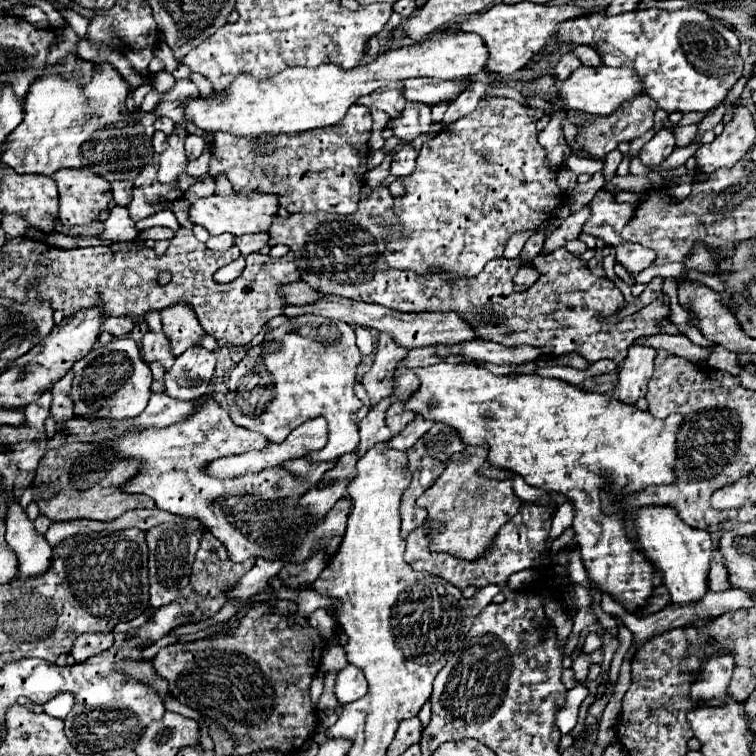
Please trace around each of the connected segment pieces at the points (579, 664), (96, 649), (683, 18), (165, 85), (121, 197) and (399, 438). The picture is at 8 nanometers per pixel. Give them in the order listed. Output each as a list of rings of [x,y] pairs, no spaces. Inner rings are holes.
[[[580,655],[574,663],[572,663],[572,669],[574,669],[574,675],[578,681],[586,681],[586,675],[588,675],[588,667],[590,667],[590,661],[586,659],[586,655]]]
[[[84,633],[76,637],[70,655],[76,659],[76,663],[80,663],[96,653],[102,653],[104,649],[110,649],[112,643],[114,643],[112,633]]]
[[[644,9],[644,11],[620,13],[614,17],[604,17],[604,11],[600,11],[594,15],[576,17],[560,23],[558,39],[574,45],[592,45],[602,55],[602,61],[608,67],[632,67],[644,83],[644,93],[650,95],[658,103],[658,107],[668,113],[672,111],[706,113],[708,109],[718,107],[726,99],[736,79],[742,77],[744,61],[738,55],[740,47],[738,37],[722,21],[710,19],[700,9],[680,9],[680,11]]]
[[[166,71],[156,73],[152,81],[154,81],[154,87],[156,87],[156,91],[158,91],[158,93],[166,93],[166,91],[168,91],[168,89],[172,89],[172,87],[174,87],[174,83],[176,83],[176,79],[174,79],[170,73],[166,73]]]
[[[118,181],[118,183],[112,183],[114,203],[116,203],[118,207],[126,207],[126,205],[128,205],[128,201],[130,201],[132,191],[130,191],[130,187],[128,187],[128,185],[132,185],[132,183],[128,183],[128,181]]]
[[[416,417],[412,423],[406,425],[406,429],[404,429],[402,433],[394,435],[394,437],[388,441],[388,447],[406,451],[406,449],[410,449],[430,427],[432,427],[432,423],[422,423],[422,419]]]

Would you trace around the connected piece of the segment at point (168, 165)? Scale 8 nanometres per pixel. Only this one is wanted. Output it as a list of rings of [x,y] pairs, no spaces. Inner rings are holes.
[[[184,123],[176,125],[176,133],[168,137],[170,147],[160,155],[158,161],[158,179],[162,185],[176,185],[176,179],[186,171],[188,159],[184,155],[186,129]]]

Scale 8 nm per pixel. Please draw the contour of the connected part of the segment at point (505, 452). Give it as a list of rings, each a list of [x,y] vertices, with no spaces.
[[[440,361],[436,365],[430,365],[430,367],[418,367],[418,379],[420,379],[420,387],[416,389],[416,393],[404,403],[404,407],[408,407],[408,411],[416,411],[416,415],[422,415],[424,419],[430,419],[430,421],[440,421],[440,423],[446,423],[450,427],[456,429],[456,433],[460,435],[462,443],[464,445],[488,445],[488,463],[492,467],[498,467],[498,469],[508,469],[520,477],[524,477],[524,481],[532,487],[538,487],[538,489],[544,489],[548,493],[562,493],[566,499],[570,499],[576,507],[576,517],[574,517],[574,531],[576,531],[576,545],[580,549],[580,555],[582,555],[582,561],[586,565],[586,571],[590,575],[590,579],[598,585],[600,591],[608,593],[616,603],[620,603],[622,607],[630,609],[630,611],[636,611],[640,607],[644,607],[650,597],[652,597],[652,591],[654,591],[654,583],[652,583],[652,575],[654,575],[654,567],[644,559],[644,555],[636,549],[636,545],[626,537],[626,531],[624,531],[624,525],[622,525],[622,519],[618,515],[604,515],[600,513],[600,489],[608,489],[612,493],[616,493],[618,497],[620,495],[628,495],[632,491],[640,491],[648,485],[668,485],[674,481],[674,475],[672,475],[672,469],[674,469],[674,463],[676,463],[676,431],[682,423],[682,415],[680,413],[674,413],[674,415],[668,415],[666,419],[656,419],[652,417],[648,411],[640,411],[636,405],[626,405],[626,403],[620,403],[612,393],[594,393],[594,391],[584,391],[580,387],[574,387],[566,381],[560,381],[560,379],[548,379],[548,377],[540,377],[540,375],[492,375],[486,367],[482,365],[476,365],[476,363],[448,363],[448,361]]]

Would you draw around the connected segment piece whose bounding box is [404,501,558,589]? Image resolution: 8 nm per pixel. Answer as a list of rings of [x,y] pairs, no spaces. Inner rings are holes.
[[[524,501],[518,509],[518,513],[500,527],[498,535],[494,537],[492,545],[484,551],[484,555],[480,555],[474,561],[464,561],[464,559],[456,559],[454,555],[448,553],[432,553],[430,551],[430,537],[426,535],[426,527],[420,525],[416,527],[416,531],[412,531],[406,539],[406,553],[404,553],[404,561],[408,565],[412,565],[416,571],[428,571],[436,577],[446,579],[448,583],[464,589],[468,585],[472,587],[484,587],[484,585],[506,585],[508,577],[516,571],[522,569],[530,569],[532,563],[544,555],[546,545],[548,545],[548,533],[550,533],[550,523],[552,523],[552,515],[554,515],[554,507],[558,507],[554,501],[548,505],[540,505],[540,503],[528,503]]]

